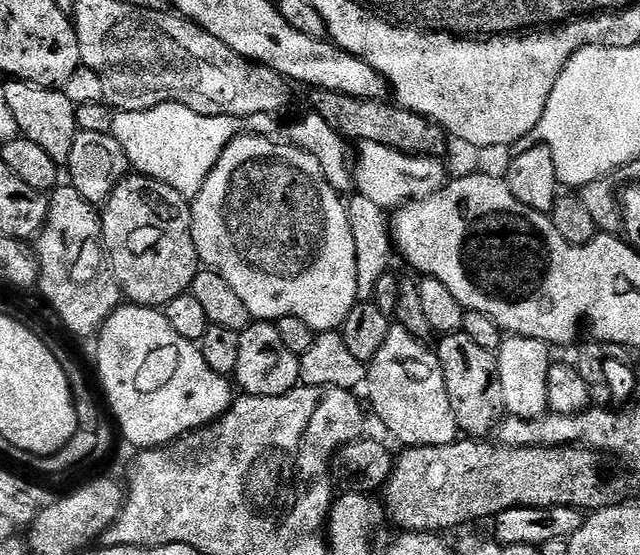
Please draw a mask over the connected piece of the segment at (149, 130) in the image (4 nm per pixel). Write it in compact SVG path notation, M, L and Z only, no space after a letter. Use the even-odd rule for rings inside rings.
M170 101L152 109L115 113L111 136L121 143L128 166L136 174L152 177L188 199L195 198L209 171L221 159L225 147L234 137L244 135L275 135L279 125L271 115L262 117L226 117L201 115L184 105Z

